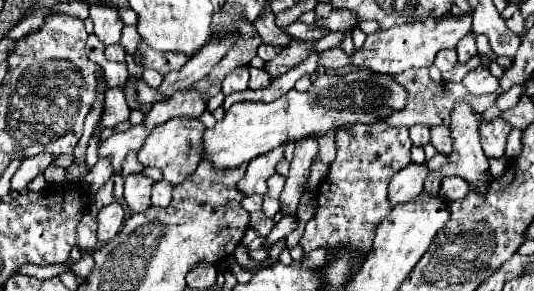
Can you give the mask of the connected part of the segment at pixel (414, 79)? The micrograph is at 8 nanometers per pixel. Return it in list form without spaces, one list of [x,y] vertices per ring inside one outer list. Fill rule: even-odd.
[[[419,68],[419,70],[407,70],[403,74],[397,74],[395,80],[405,86],[407,90],[407,106],[403,110],[393,110],[385,120],[389,126],[413,126],[413,124],[425,124],[425,126],[437,126],[437,124],[449,124],[449,112],[453,110],[453,104],[459,100],[465,100],[473,106],[473,110],[477,114],[483,114],[489,106],[493,106],[497,94],[487,94],[487,96],[473,96],[465,90],[463,84],[455,84],[455,82],[433,82],[429,78],[429,70],[427,68]]]

